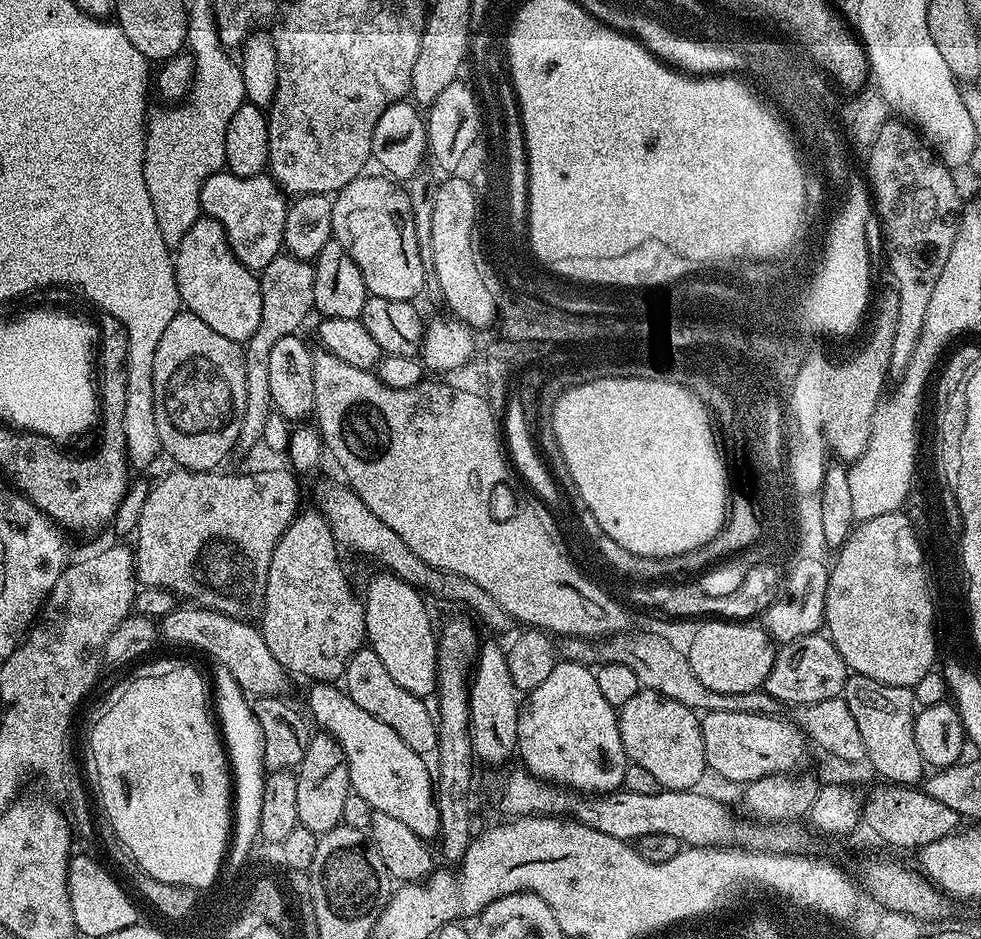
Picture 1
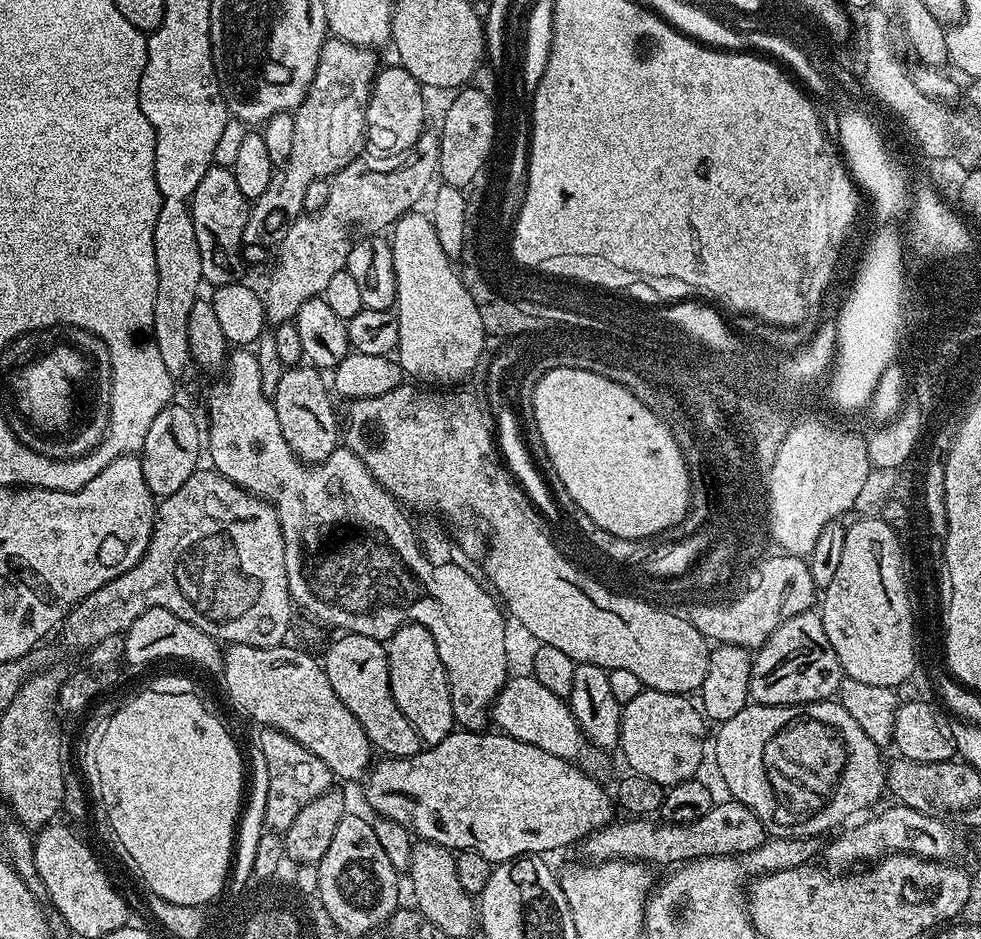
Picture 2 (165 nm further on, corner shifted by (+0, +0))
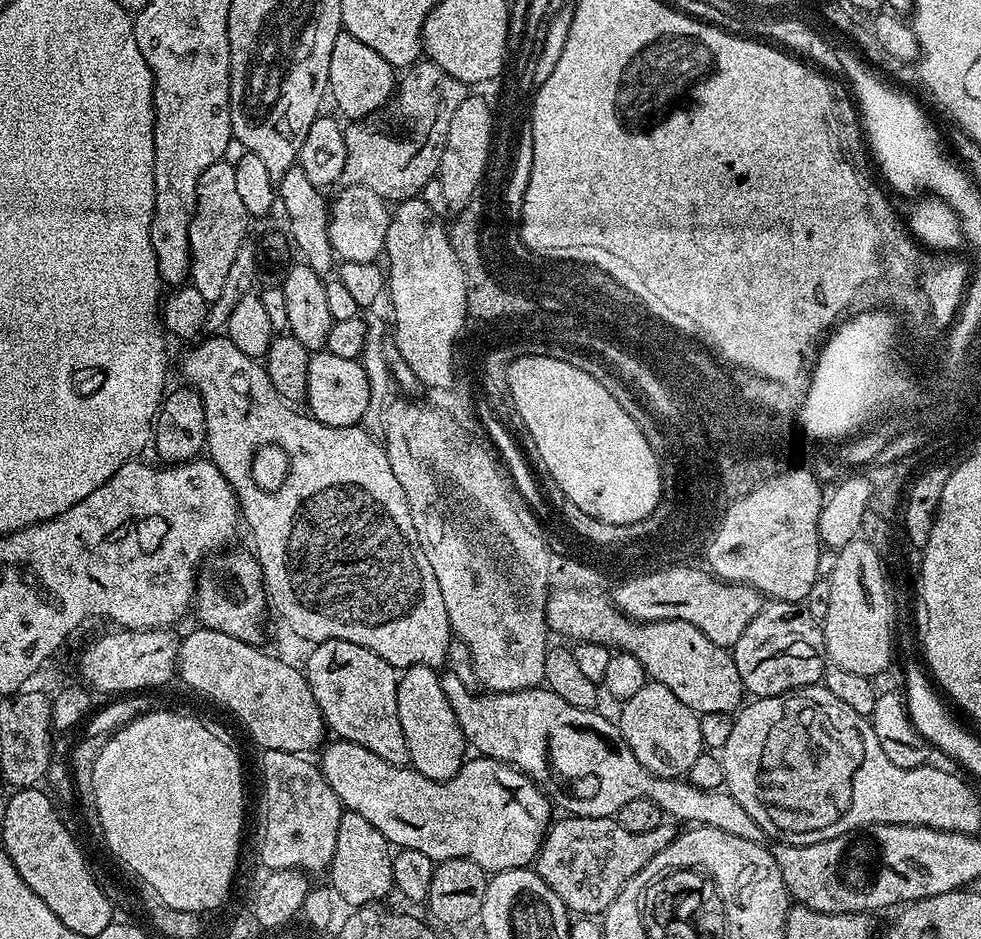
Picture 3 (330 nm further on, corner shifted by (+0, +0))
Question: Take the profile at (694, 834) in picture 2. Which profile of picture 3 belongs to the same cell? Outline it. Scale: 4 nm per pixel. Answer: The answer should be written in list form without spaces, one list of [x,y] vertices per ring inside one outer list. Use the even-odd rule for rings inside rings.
[[[571,814],[557,819],[549,827],[544,841],[534,861],[534,870],[562,898],[569,913],[579,914],[584,918],[596,918],[607,913],[609,906],[623,888],[623,884],[634,878],[654,854],[666,850],[670,842],[676,839],[677,829],[665,822],[654,830],[634,834],[622,826],[619,819],[603,816],[574,816]]]

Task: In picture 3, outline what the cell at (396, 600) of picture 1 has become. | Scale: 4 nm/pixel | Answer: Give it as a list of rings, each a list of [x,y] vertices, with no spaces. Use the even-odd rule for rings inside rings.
[[[415,664],[399,673],[398,722],[402,722],[402,734],[406,734],[406,750],[411,767],[431,780],[449,780],[466,759],[466,741],[446,694],[442,694],[440,672],[429,664]]]

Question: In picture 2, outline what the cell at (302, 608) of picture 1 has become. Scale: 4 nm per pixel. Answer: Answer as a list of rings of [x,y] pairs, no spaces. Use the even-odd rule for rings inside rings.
[[[307,362],[285,367],[282,378],[278,378],[278,390],[271,397],[278,414],[278,426],[282,426],[282,438],[286,438],[286,446],[290,446],[292,453],[305,462],[319,462],[330,458],[332,451],[341,443],[342,428],[338,423],[338,412],[336,416],[336,408],[332,405],[334,396],[325,373]]]

